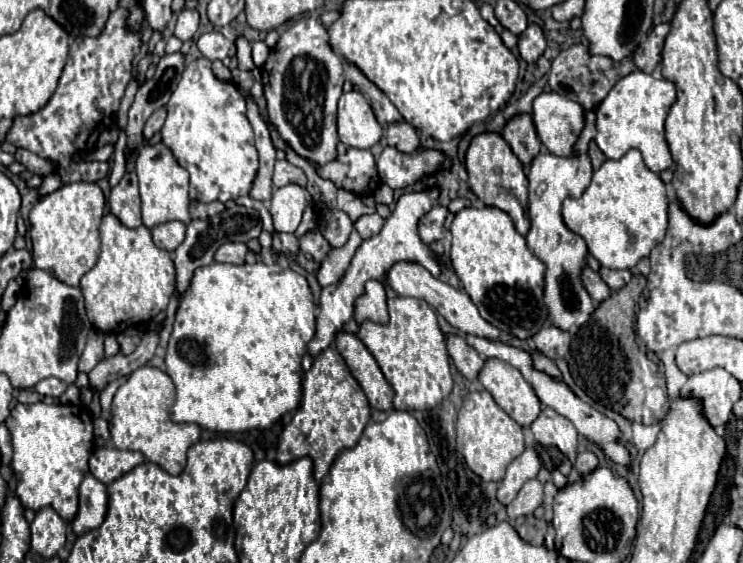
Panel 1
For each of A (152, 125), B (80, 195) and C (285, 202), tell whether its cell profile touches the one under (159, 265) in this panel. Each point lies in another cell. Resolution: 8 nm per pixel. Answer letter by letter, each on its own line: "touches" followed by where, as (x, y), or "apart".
A: apart
B: touches (100, 248)
C: apart

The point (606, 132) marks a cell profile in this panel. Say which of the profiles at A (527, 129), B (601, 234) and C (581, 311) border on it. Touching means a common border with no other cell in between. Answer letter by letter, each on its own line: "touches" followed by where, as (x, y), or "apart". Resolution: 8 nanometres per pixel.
A: apart
B: touches (641, 156)
C: touches (595, 123)

